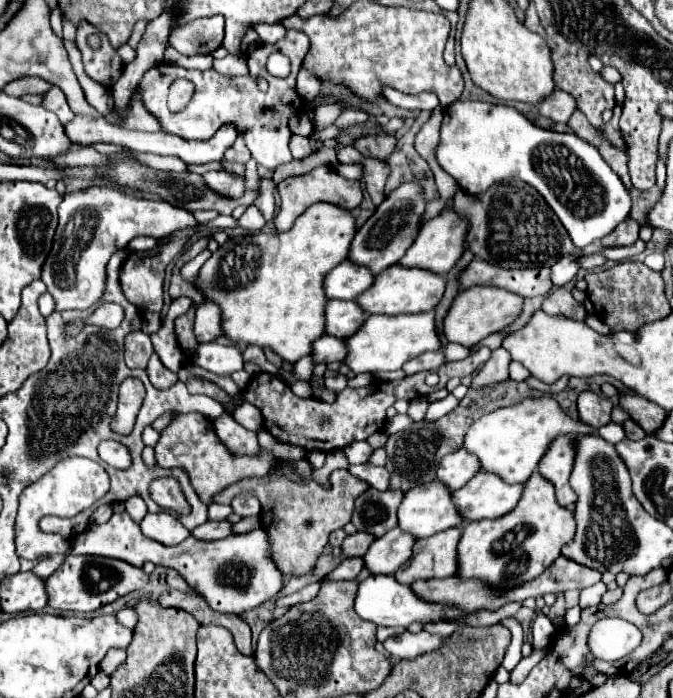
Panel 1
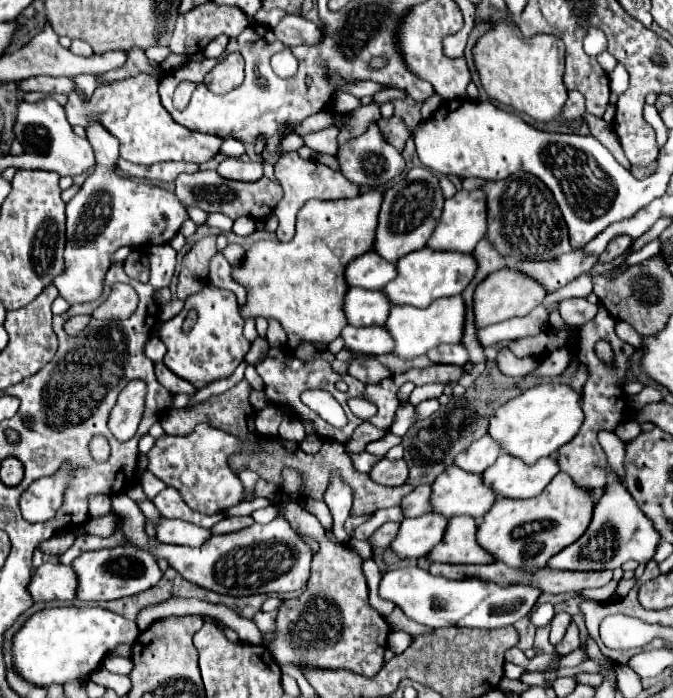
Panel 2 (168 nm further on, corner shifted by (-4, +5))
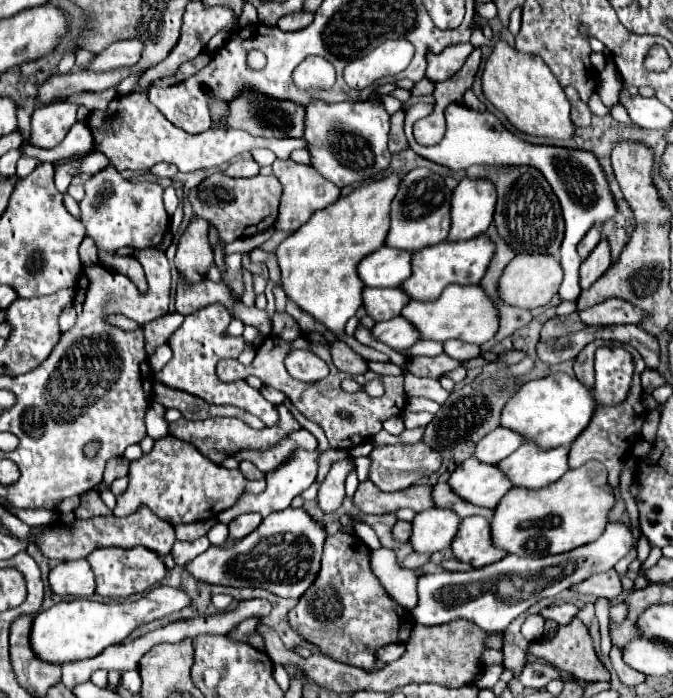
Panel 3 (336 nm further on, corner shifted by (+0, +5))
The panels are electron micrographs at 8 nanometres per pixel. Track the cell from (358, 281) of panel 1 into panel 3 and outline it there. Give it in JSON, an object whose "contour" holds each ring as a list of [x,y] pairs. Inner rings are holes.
{"contour":[[[382,246],[360,262],[358,274],[366,286],[400,286],[412,274],[410,258],[412,254],[408,250]]]}

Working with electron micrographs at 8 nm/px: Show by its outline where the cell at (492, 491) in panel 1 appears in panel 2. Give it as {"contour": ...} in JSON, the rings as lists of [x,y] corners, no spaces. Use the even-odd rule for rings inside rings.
{"contour":[[[500,454],[498,460],[482,474],[482,478],[484,484],[496,492],[496,496],[532,498],[538,496],[556,474],[558,466],[554,458],[542,458],[534,466],[526,466],[518,462],[518,458]]]}

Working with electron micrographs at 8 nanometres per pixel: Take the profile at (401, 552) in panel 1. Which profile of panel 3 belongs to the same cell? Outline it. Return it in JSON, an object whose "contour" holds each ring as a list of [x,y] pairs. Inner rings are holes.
{"contour":[[[434,508],[420,512],[412,520],[412,546],[416,552],[438,552],[450,548],[462,518],[454,510]]]}

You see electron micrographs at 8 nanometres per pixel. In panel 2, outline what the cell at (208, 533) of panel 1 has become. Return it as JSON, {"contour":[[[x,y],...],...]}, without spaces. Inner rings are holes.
{"contour":[[[226,516],[220,522],[216,522],[210,530],[212,530],[212,534],[230,534],[230,532],[238,532],[238,530],[250,526],[252,522],[254,520],[250,516],[246,516],[246,518],[228,518]]]}

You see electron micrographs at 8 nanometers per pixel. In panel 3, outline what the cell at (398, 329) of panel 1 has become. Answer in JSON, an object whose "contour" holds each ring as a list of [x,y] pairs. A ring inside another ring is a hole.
{"contour":[[[450,284],[442,292],[442,296],[434,302],[410,300],[410,304],[402,310],[402,316],[418,328],[422,340],[446,342],[452,338],[460,338],[462,342],[484,344],[492,340],[498,332],[498,308],[494,300],[482,290],[482,286],[474,286],[474,284],[470,286]]]}

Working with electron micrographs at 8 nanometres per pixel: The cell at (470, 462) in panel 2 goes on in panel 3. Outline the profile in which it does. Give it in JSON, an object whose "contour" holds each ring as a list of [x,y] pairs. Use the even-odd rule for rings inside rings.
{"contour":[[[500,426],[498,430],[492,430],[486,438],[482,438],[482,442],[478,442],[474,456],[482,462],[498,464],[498,462],[502,462],[502,458],[506,458],[514,450],[518,450],[524,442],[526,442],[526,438],[520,432],[506,430],[504,426]]]}

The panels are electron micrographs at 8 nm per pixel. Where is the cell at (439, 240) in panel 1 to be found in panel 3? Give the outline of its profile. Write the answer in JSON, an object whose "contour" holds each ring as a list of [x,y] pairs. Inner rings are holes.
{"contour":[[[462,178],[452,194],[452,226],[448,240],[470,240],[492,224],[496,186],[482,178]]]}

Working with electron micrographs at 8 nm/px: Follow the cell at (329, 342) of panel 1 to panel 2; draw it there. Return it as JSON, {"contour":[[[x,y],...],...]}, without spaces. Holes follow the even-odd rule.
{"contour":[[[346,326],[340,334],[344,340],[344,346],[352,352],[364,352],[364,354],[388,354],[390,352],[390,336],[382,326],[370,326],[370,328],[354,328]]]}

